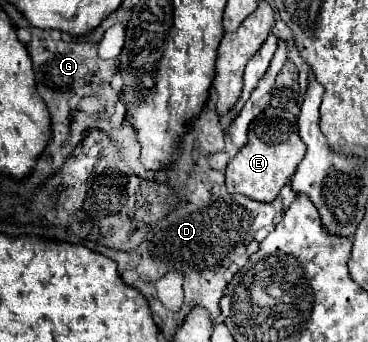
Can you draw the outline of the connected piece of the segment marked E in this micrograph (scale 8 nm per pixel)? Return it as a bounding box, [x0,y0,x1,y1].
[226,108,306,202]

